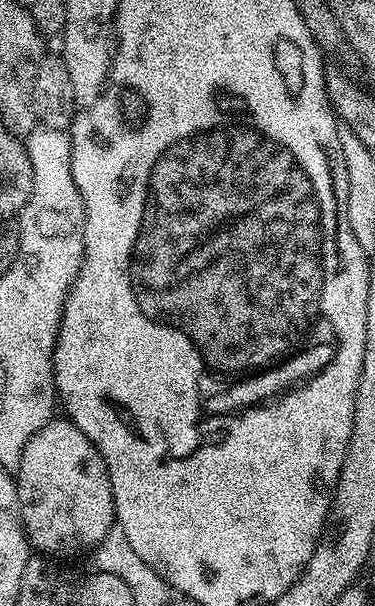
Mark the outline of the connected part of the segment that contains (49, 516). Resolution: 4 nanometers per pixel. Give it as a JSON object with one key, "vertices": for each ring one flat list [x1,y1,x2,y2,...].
{"vertices":[[58,417,46,422,44,428,24,444,16,485,26,541,39,555,61,554,70,558,99,546,116,519,104,456,100,456,96,444,80,432,76,423]]}

